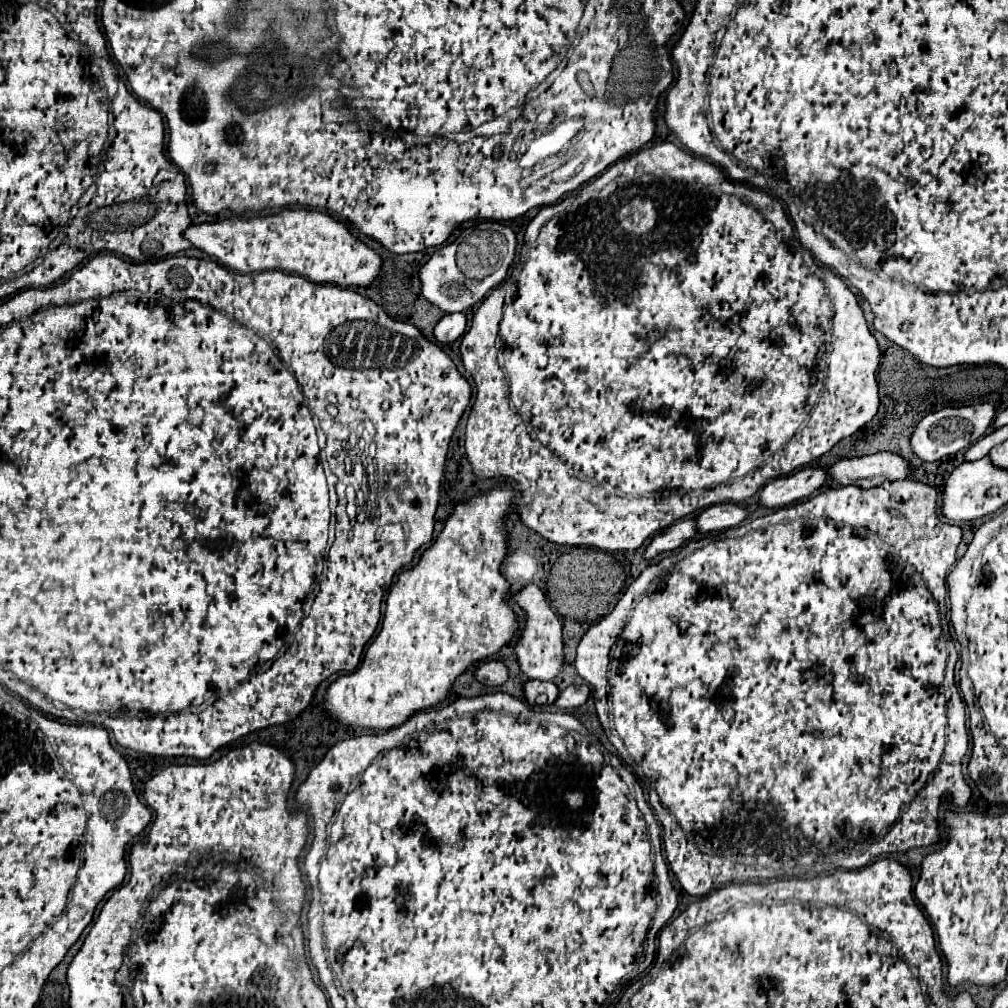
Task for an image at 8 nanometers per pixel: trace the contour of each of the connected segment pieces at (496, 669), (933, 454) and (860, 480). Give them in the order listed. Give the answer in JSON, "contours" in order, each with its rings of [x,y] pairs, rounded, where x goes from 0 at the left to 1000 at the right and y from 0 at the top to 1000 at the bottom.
{"contours":[[[[485,655],[477,659],[469,669],[471,675],[479,681],[497,681],[503,675],[503,661],[495,655]]],[[[979,399],[951,403],[951,405],[939,403],[936,407],[922,409],[916,417],[912,417],[912,421],[904,431],[904,446],[916,458],[928,458],[928,456],[934,456],[936,452],[949,450],[951,446],[957,446],[965,438],[969,438],[977,431],[977,427],[985,421],[985,415],[987,415],[987,405],[985,401],[979,401]]],[[[872,448],[846,456],[832,456],[818,468],[820,474],[834,482],[846,480],[852,484],[864,484],[878,476],[896,476],[904,470],[900,456],[884,448]]]]}

